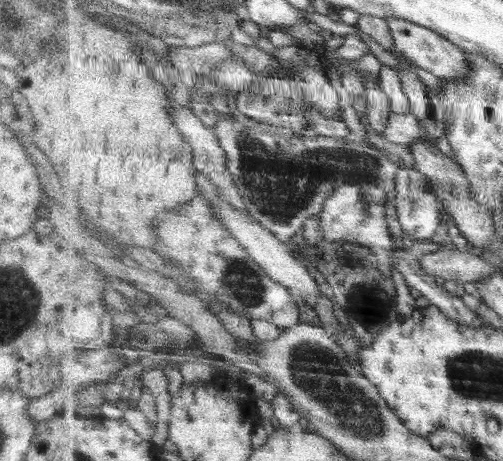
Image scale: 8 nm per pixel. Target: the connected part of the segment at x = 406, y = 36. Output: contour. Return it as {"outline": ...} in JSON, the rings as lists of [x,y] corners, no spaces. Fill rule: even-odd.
{"outline":[[[385,18],[391,27],[391,31],[395,37],[394,54],[404,55],[417,66],[431,71],[441,79],[445,80],[465,80],[471,74],[471,65],[468,55],[462,47],[451,42],[447,37],[440,35],[438,32],[432,31],[429,27],[424,27],[419,23],[410,20],[401,20],[399,18]]]}

